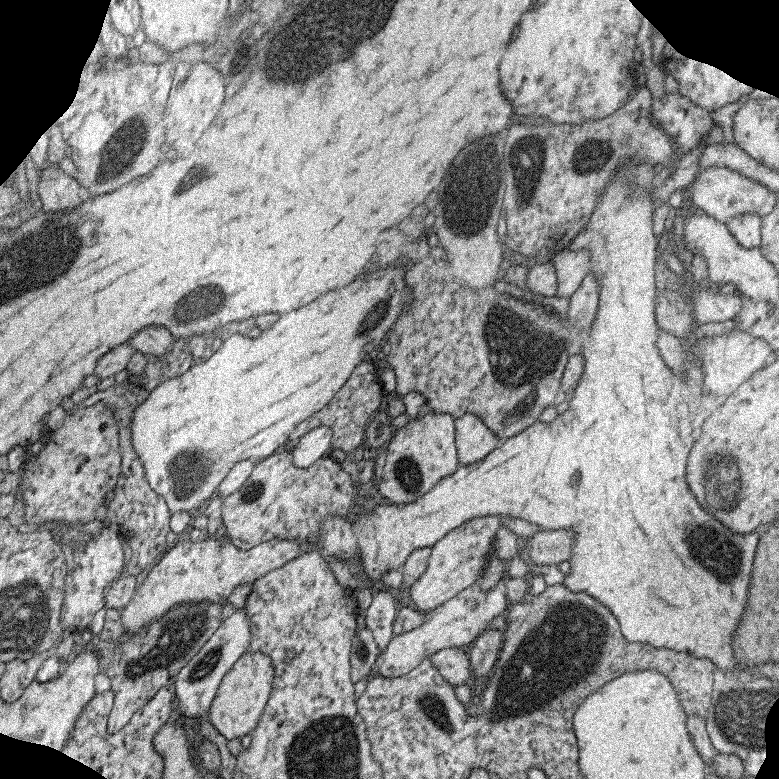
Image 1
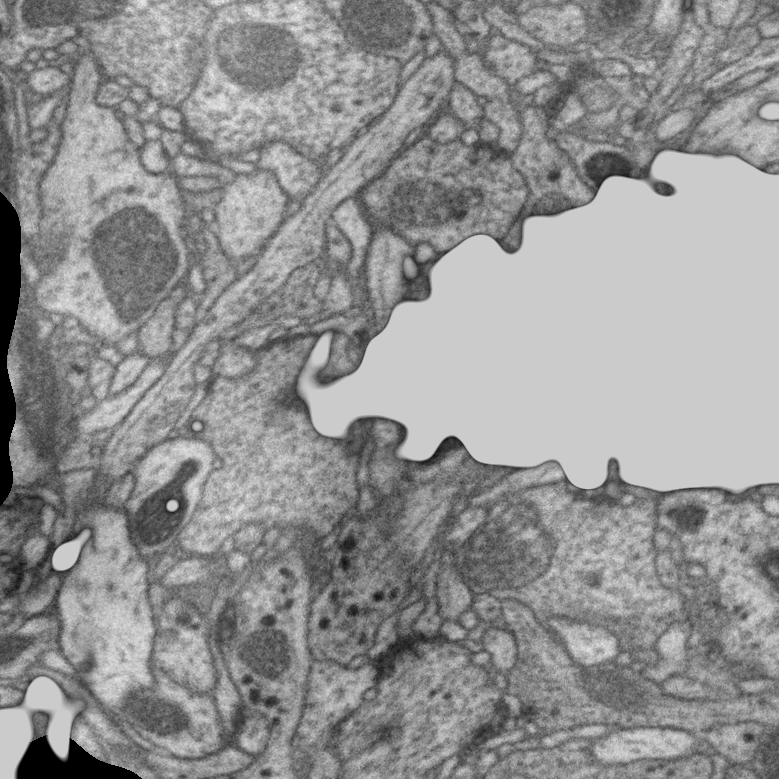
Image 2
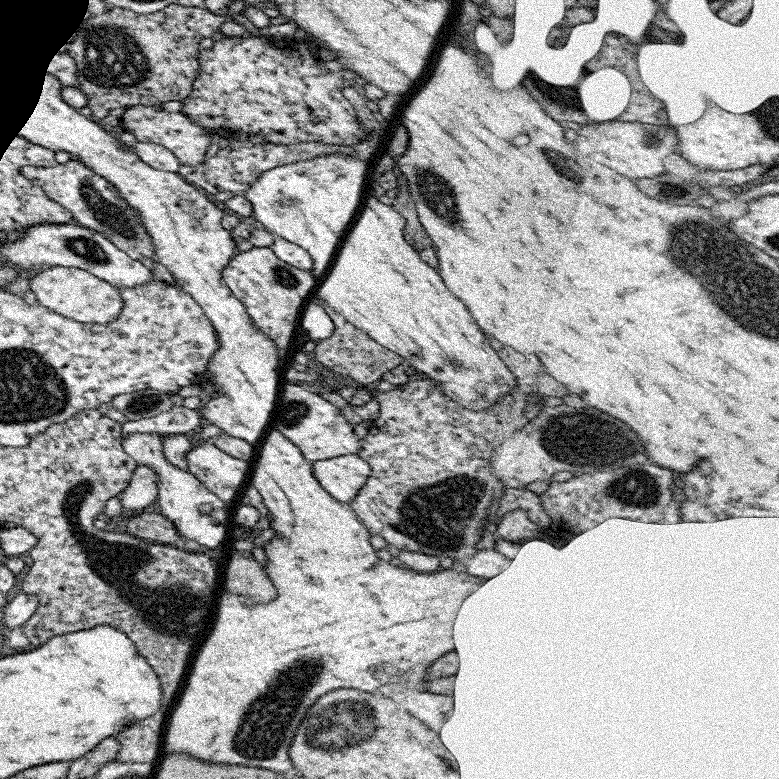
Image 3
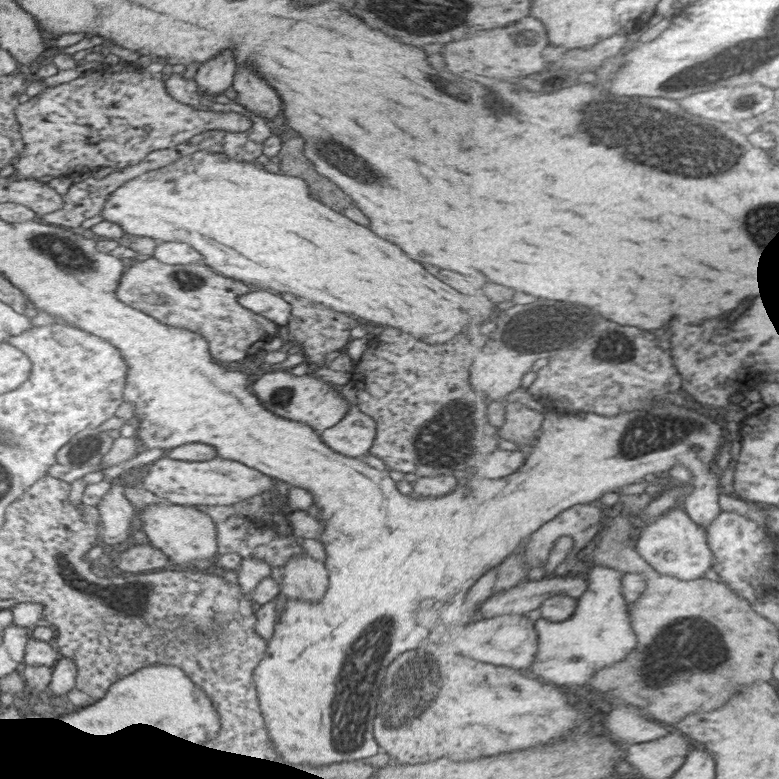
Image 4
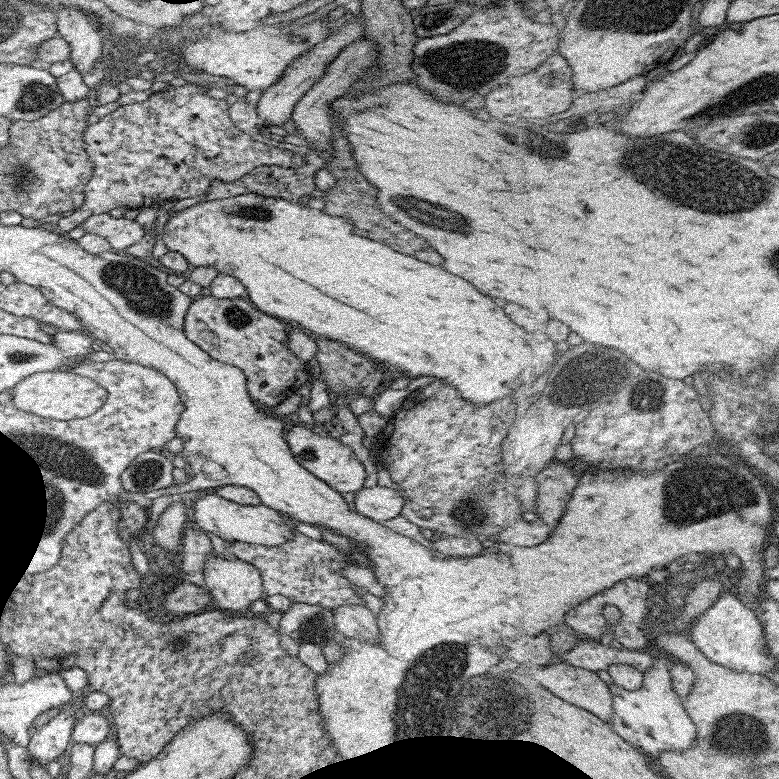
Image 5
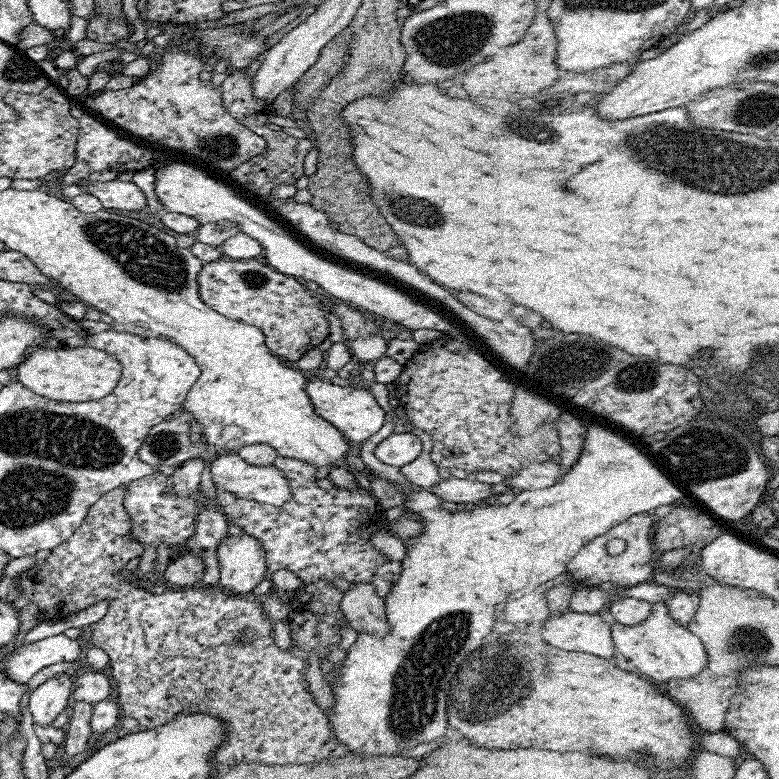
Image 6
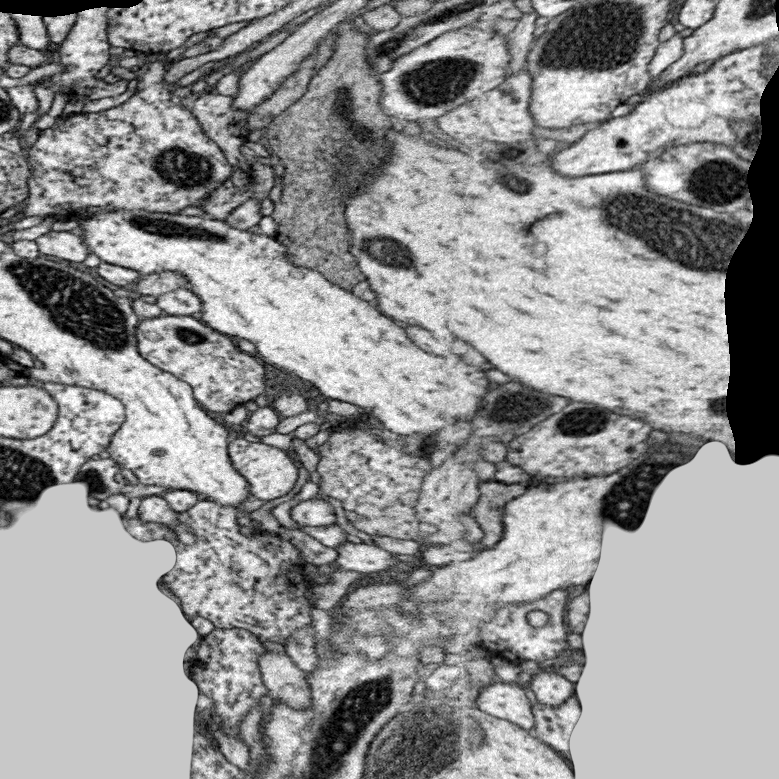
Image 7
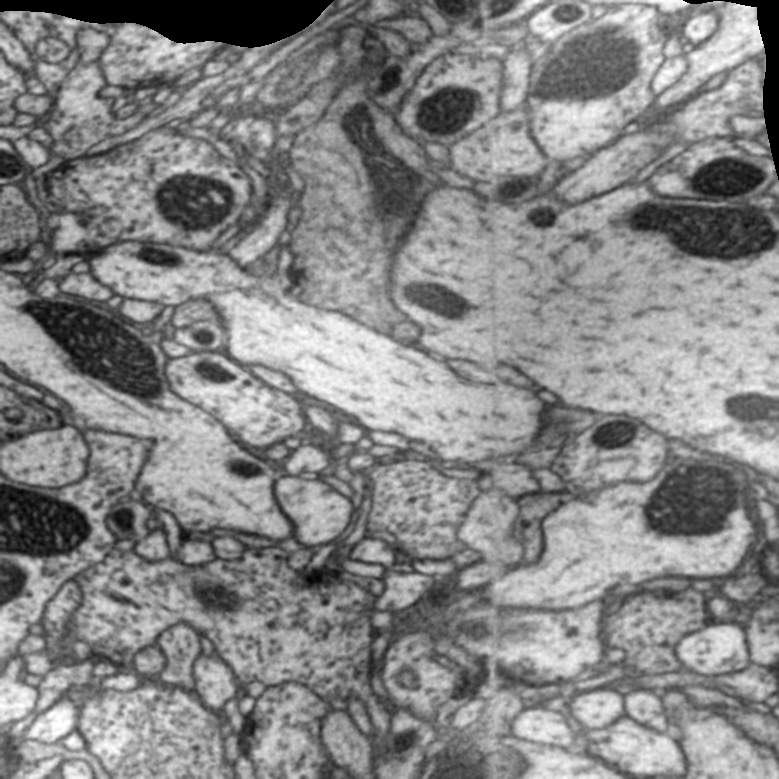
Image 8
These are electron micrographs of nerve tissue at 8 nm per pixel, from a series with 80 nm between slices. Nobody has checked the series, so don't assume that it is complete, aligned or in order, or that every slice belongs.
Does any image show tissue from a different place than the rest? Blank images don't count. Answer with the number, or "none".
2

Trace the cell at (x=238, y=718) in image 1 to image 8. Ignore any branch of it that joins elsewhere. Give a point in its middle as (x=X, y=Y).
(x=44, y=459)

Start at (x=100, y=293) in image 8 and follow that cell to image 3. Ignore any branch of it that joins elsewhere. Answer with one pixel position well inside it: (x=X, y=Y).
(x=188, y=141)

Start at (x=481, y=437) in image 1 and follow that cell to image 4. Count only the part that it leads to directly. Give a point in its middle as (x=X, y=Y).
(x=353, y=436)

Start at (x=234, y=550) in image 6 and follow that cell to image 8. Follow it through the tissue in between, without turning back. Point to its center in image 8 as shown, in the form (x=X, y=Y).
(x=213, y=682)

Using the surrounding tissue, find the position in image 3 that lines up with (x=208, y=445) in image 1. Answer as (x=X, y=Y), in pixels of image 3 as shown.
(x=322, y=225)

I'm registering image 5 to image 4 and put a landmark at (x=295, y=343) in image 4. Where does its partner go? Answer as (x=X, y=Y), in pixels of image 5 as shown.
(x=322, y=392)

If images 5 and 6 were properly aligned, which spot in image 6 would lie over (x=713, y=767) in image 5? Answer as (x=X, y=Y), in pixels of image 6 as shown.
(x=720, y=681)

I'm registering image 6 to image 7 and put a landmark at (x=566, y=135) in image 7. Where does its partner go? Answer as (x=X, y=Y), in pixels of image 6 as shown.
(x=594, y=84)

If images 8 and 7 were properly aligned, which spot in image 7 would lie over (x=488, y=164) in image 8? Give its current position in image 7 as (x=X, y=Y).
(x=474, y=133)

